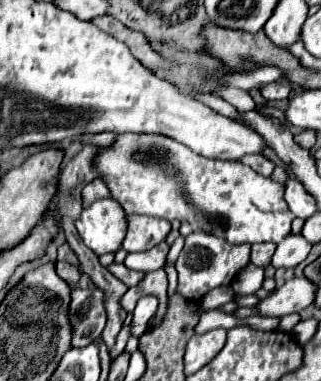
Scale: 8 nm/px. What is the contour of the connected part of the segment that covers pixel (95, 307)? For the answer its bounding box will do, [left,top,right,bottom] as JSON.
[69,289,107,347]

